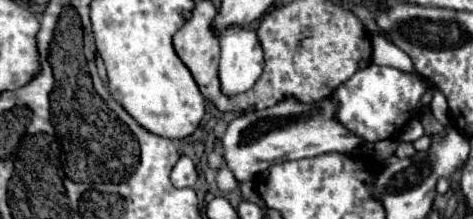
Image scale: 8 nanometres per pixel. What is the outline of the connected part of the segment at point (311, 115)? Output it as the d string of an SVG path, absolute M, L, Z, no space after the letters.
M331 98L319 100L319 104L299 104L297 100L285 100L283 104L275 104L275 108L265 108L263 112L245 112L231 120L225 136L221 138L223 160L227 168L235 174L237 182L251 182L255 174L267 170L273 164L313 158L319 154L331 152L351 152L359 146L377 152L379 156L391 156L401 140L381 140L379 144L359 144L347 128L339 128L335 120L331 120L331 112L335 112L335 104Z

